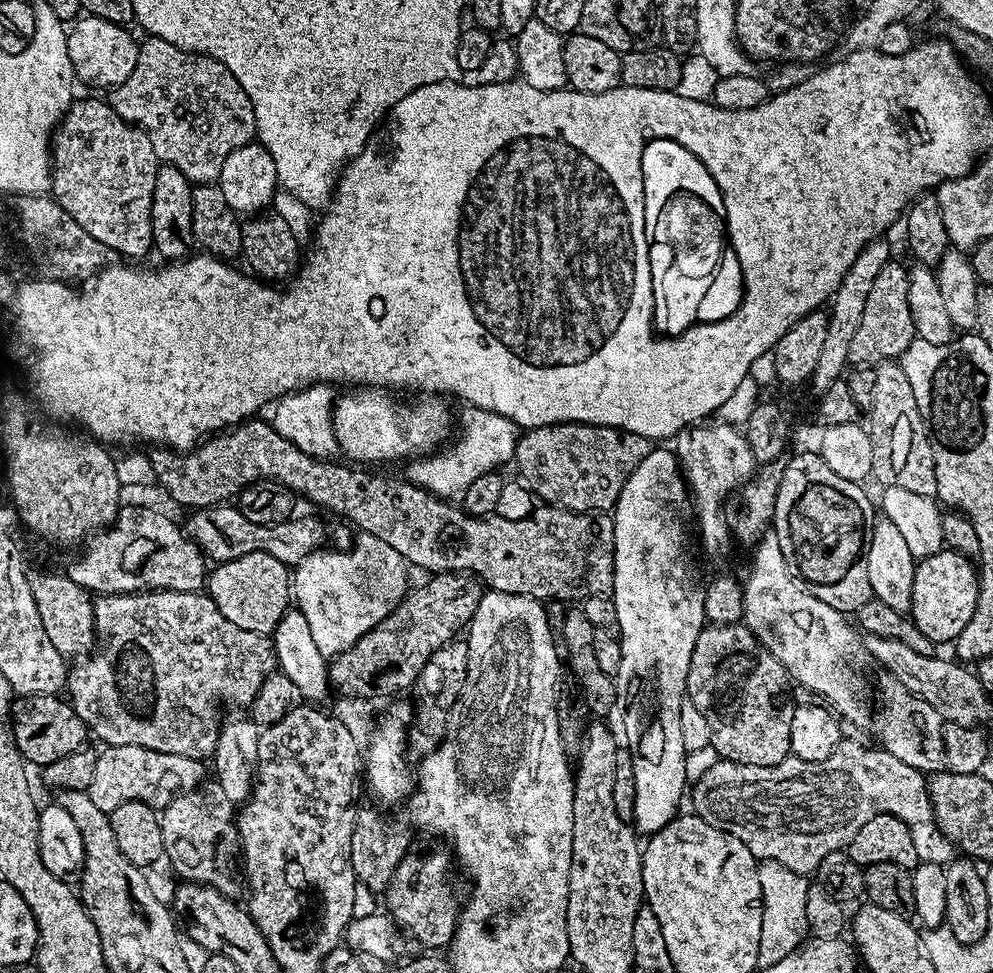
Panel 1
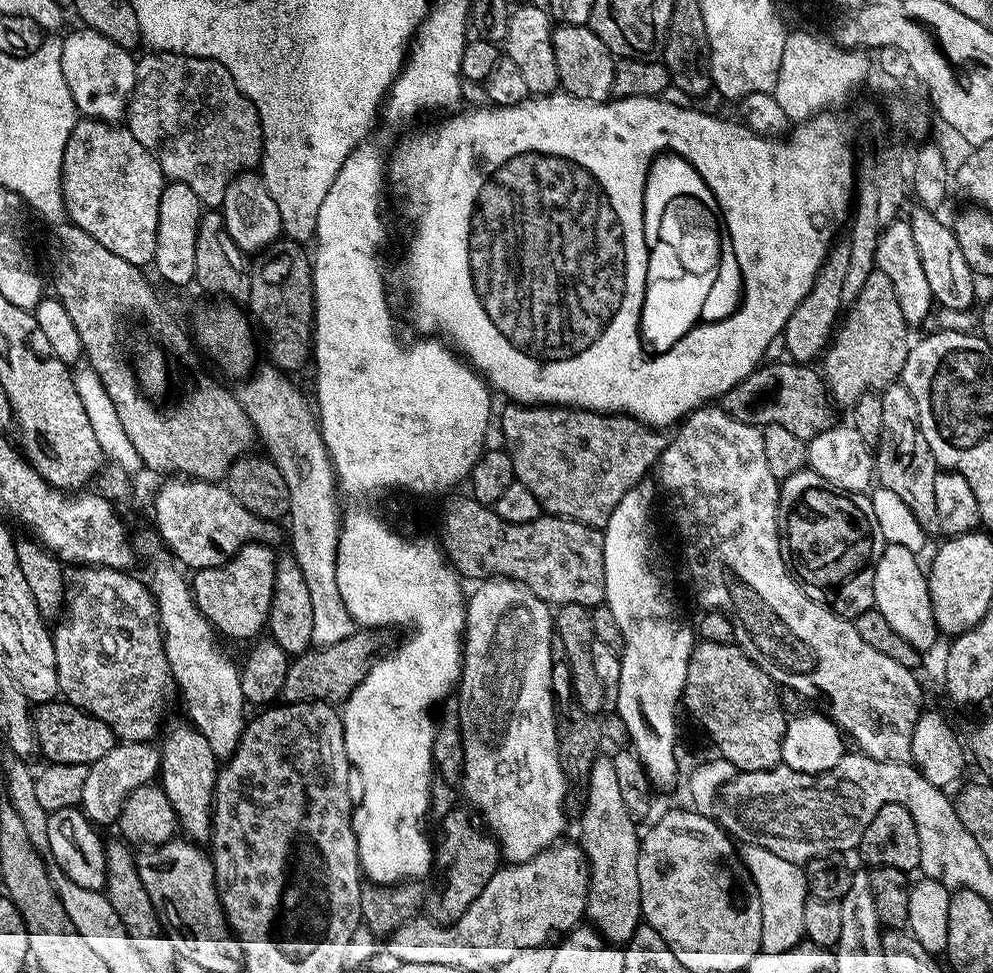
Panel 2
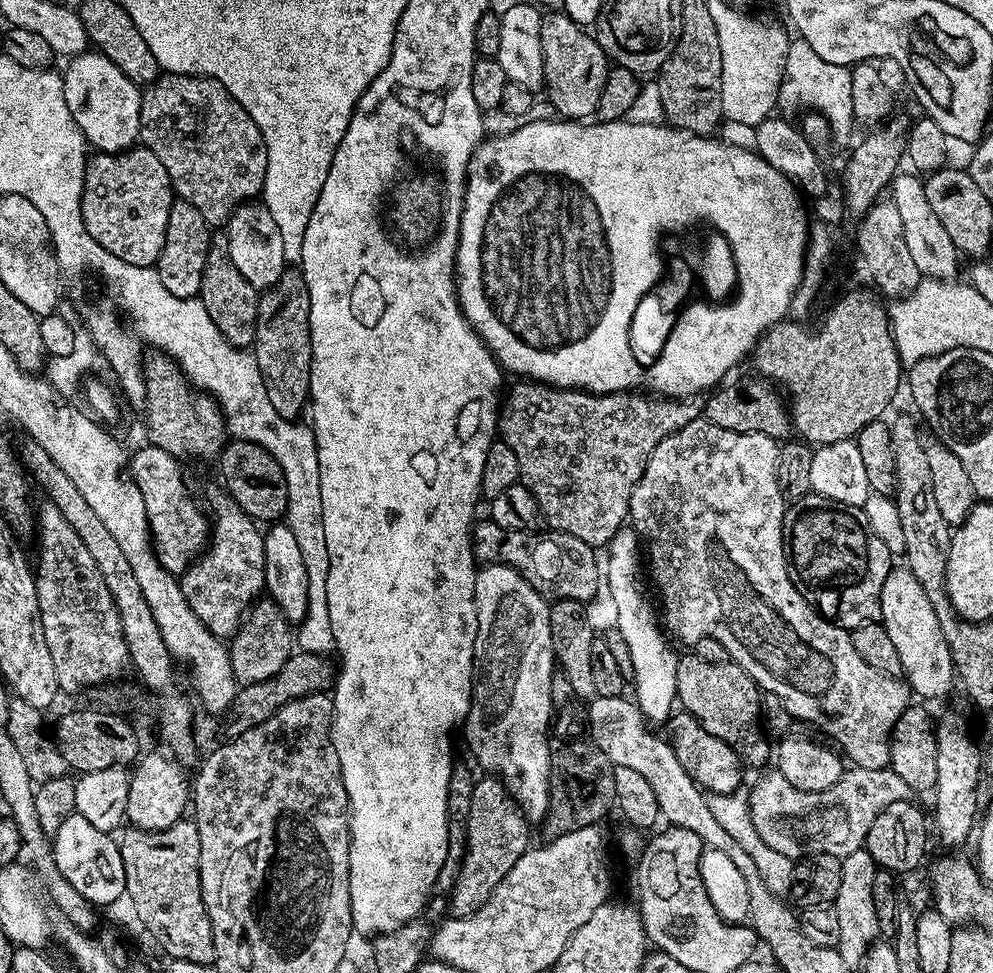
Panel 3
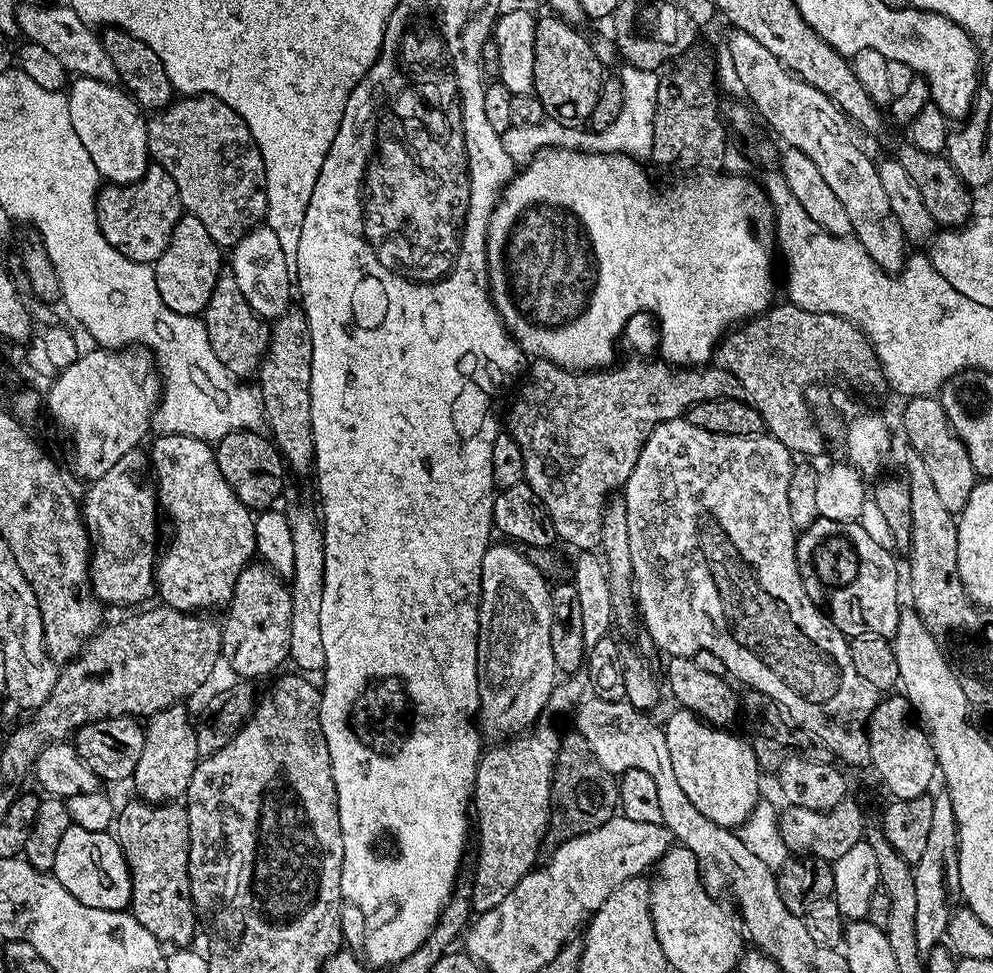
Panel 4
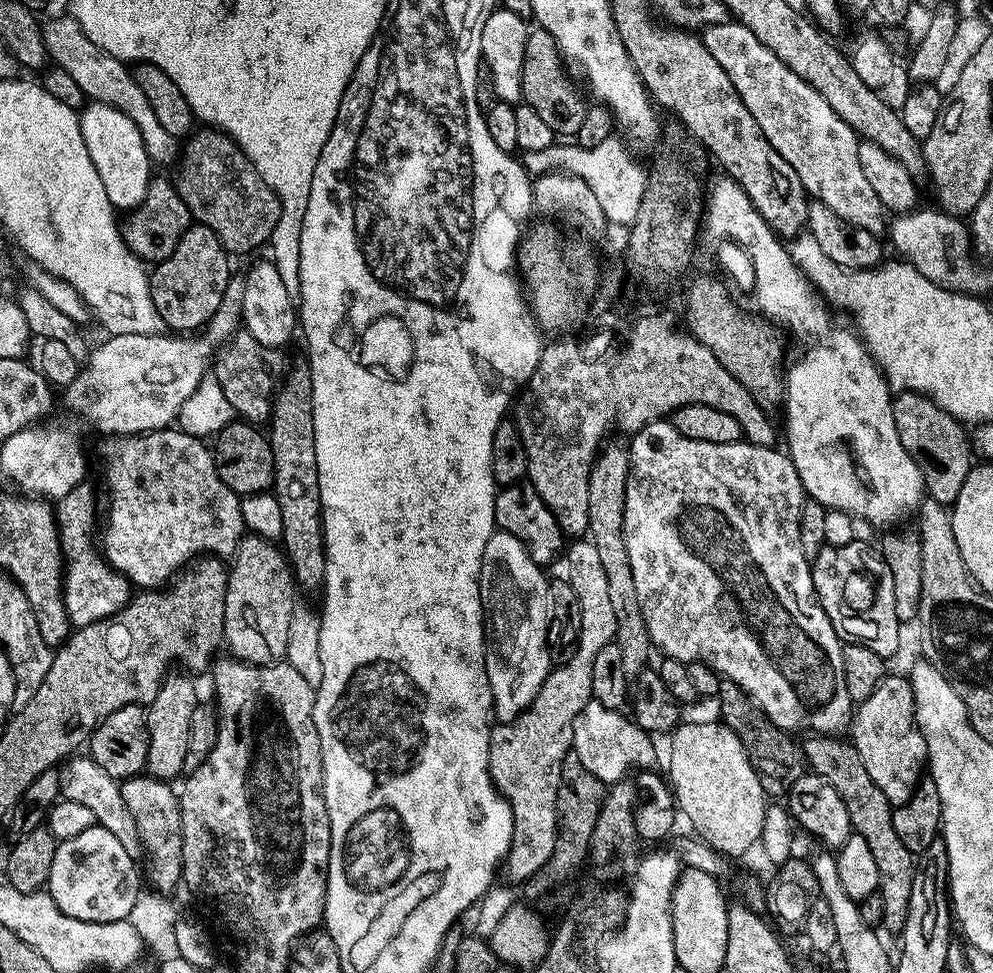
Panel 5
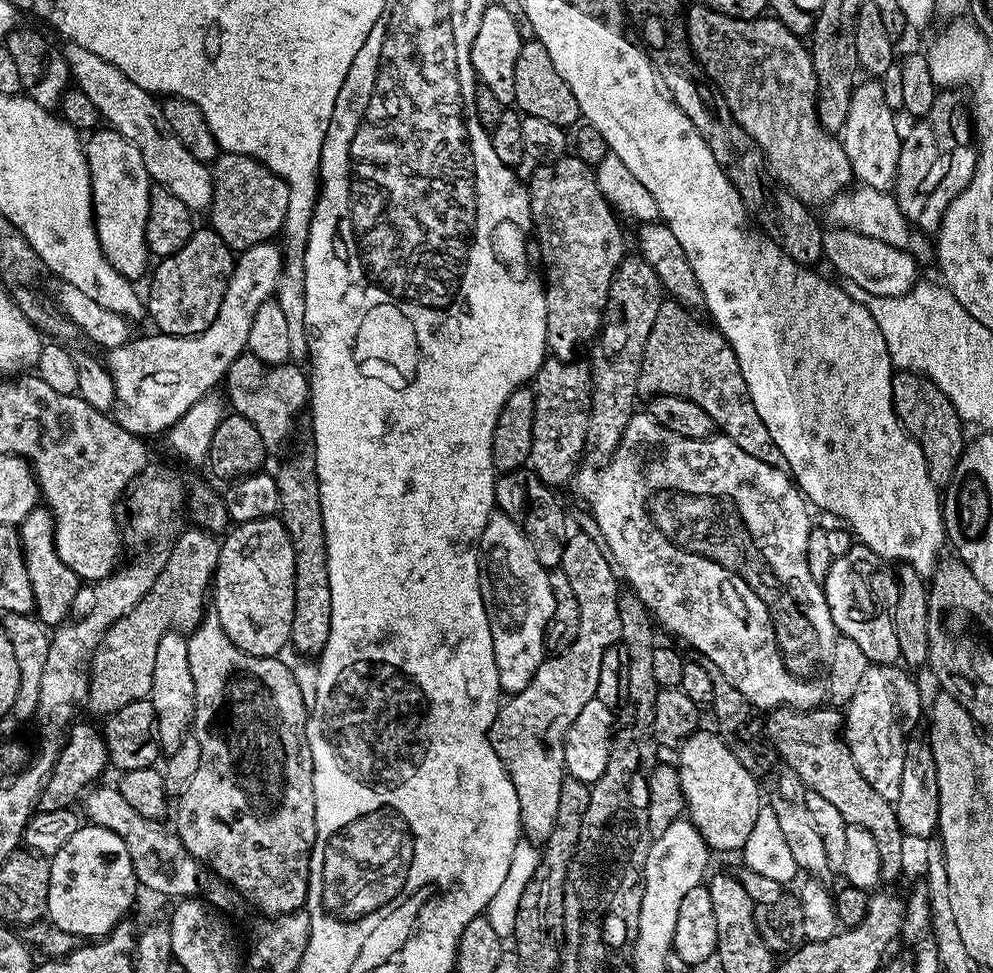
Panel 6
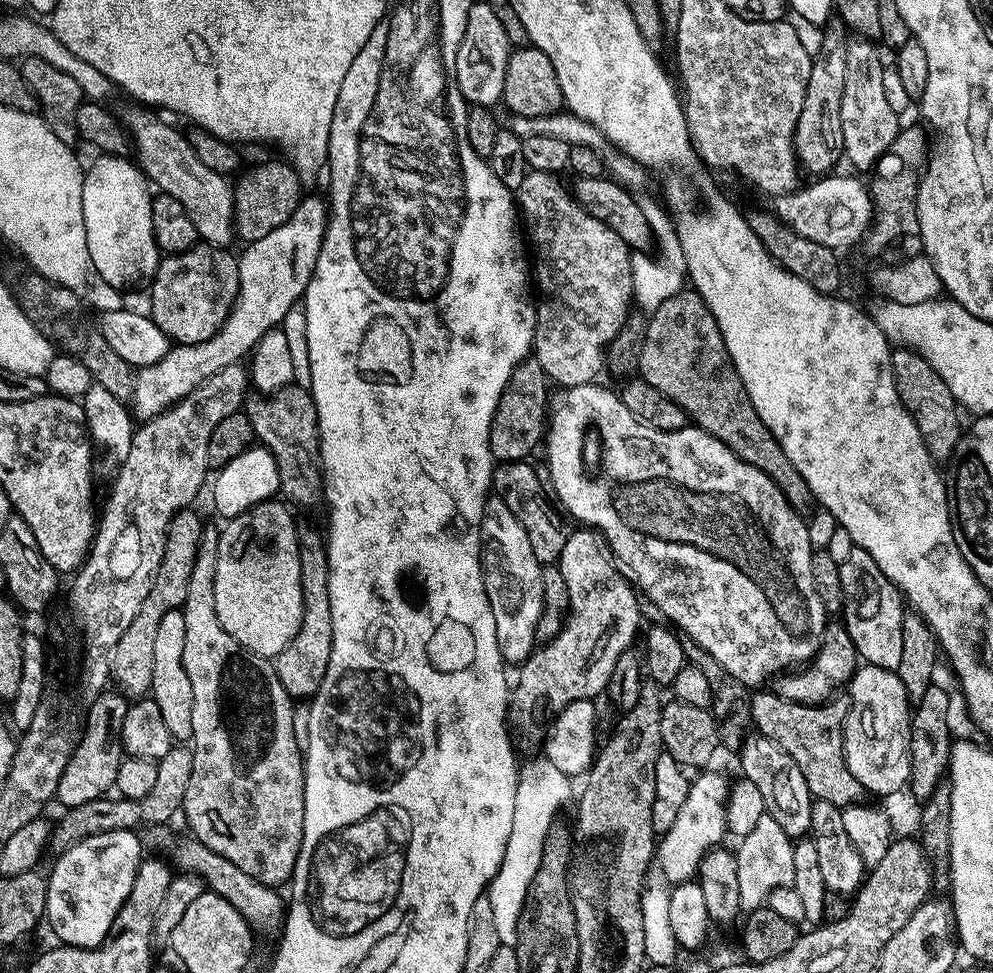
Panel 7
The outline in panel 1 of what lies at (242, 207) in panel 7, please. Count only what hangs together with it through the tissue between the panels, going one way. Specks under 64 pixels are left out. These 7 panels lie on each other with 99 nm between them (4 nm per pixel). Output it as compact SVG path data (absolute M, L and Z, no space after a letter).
M148 36L145 41L140 44L138 62L134 62L130 78L107 93L108 103L126 123L135 124L148 135L161 165L169 164L182 170L193 185L219 181L222 162L226 162L228 155L238 150L238 146L253 143L256 136L256 115L246 90L242 90L238 78L214 58L187 52L157 36Z

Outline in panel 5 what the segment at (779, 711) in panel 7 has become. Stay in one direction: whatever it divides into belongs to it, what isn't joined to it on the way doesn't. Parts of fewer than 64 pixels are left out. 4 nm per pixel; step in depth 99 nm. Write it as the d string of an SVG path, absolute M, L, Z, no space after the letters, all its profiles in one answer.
M812 734L803 741L804 759L807 767L817 776L821 776L834 790L838 790L838 798L846 802L846 814L850 814L853 833L866 838L870 846L870 855L878 866L878 886L876 891L882 898L883 927L888 927L892 934L904 929L906 910L910 904L910 886L914 886L914 874L918 863L917 857L898 838L894 831L892 810L894 805L888 801L886 794L878 790L874 778L862 766L862 758L858 758L858 750L847 739L840 736Z

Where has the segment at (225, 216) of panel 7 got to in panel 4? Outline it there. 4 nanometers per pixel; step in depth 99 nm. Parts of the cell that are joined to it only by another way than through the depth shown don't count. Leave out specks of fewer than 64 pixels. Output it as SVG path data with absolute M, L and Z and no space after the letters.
M21 3L16 10L16 26L19 35L25 41L42 46L50 50L58 62L73 77L89 76L106 81L107 84L116 84L116 71L114 62L110 62L110 54L106 54L104 41L99 35L96 36L93 29L70 6L64 8L47 8L44 4Z

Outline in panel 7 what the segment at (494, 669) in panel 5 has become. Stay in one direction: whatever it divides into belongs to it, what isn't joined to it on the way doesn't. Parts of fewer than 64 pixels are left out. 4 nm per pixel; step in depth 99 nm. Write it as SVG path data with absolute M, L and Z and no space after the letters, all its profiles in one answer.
M495 494L489 495L484 504L484 517L480 523L480 562L484 569L484 589L494 610L494 626L498 646L509 665L519 666L532 655L537 647L536 627L542 618L542 565L534 558L534 549L522 522L514 518L510 506Z

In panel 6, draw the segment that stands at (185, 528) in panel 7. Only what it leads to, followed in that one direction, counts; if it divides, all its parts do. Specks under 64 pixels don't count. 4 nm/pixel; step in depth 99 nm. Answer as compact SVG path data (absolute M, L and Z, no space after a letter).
M188 526L188 529L172 544L172 549L166 552L164 569L158 574L154 586L130 610L128 616L123 616L108 628L100 640L100 645L92 653L90 671L88 673L87 707L96 712L111 714L122 710L122 706L130 706L135 700L146 700L152 695L152 679L154 678L154 654L158 654L158 642L162 642L162 634L167 632L191 633L199 626L206 615L204 599L209 599L210 589L214 584L218 558L220 557L221 541L208 529L199 526Z

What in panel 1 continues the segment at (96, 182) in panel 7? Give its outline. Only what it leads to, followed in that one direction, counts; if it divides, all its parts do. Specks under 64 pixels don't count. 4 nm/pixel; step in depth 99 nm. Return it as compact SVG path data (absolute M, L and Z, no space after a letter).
M87 14L81 15L67 29L70 62L73 63L75 79L81 85L93 84L96 88L111 90L130 78L134 62L138 62L140 44L128 31L123 24L106 22L106 18Z

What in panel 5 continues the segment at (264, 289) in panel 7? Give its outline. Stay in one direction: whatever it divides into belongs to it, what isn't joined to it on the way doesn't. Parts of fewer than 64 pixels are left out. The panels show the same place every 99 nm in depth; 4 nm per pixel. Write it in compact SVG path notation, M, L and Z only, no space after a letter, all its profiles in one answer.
M233 278L228 282L228 289L222 298L222 306L214 313L206 325L203 334L192 334L185 338L180 334L146 334L109 335L100 345L91 349L86 363L81 367L74 382L63 389L64 400L84 420L89 420L105 437L138 436L141 432L156 432L159 428L167 428L179 417L182 406L190 394L198 388L206 378L210 361L219 345L236 335L242 324L244 314L244 282Z

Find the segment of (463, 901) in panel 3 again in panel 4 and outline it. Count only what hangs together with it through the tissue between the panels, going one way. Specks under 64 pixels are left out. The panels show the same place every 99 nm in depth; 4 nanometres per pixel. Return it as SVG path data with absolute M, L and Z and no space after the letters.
M537 723L527 734L505 739L489 752L488 749L481 751L476 764L470 804L474 809L475 831L476 828L480 831L480 853L476 856L476 876L471 877L473 913L494 910L494 906L498 906L498 902L502 902L502 898L506 898L506 894L510 894L510 890L514 890L514 886L518 886L518 882L522 882L525 874L537 867L541 859L540 843L545 843L552 813L552 767L556 765L562 735L561 729L544 723Z

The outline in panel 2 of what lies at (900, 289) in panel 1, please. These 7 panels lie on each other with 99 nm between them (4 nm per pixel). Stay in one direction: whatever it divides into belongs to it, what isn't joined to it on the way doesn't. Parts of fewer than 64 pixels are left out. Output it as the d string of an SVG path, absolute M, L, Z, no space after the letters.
M879 270L872 272L870 278L866 278L866 286L862 286L858 298L843 313L832 343L822 356L822 375L833 405L841 409L844 407L844 410L851 409L858 398L862 398L862 394L879 394L888 385L897 383L908 357L908 332L910 325L906 318L902 318L902 309L894 294L894 282L890 282L890 278L886 278L886 274Z

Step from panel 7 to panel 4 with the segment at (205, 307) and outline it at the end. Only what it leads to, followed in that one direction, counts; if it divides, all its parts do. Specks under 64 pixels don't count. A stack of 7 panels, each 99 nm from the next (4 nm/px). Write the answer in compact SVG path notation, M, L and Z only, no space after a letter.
M181 215L174 226L174 234L170 234L166 250L154 265L156 285L158 294L162 294L162 302L166 302L166 306L170 306L174 314L200 316L210 302L210 294L214 294L214 282L218 282L221 274L220 256L222 250L216 245L214 238L210 238L206 226L202 226L198 218Z

